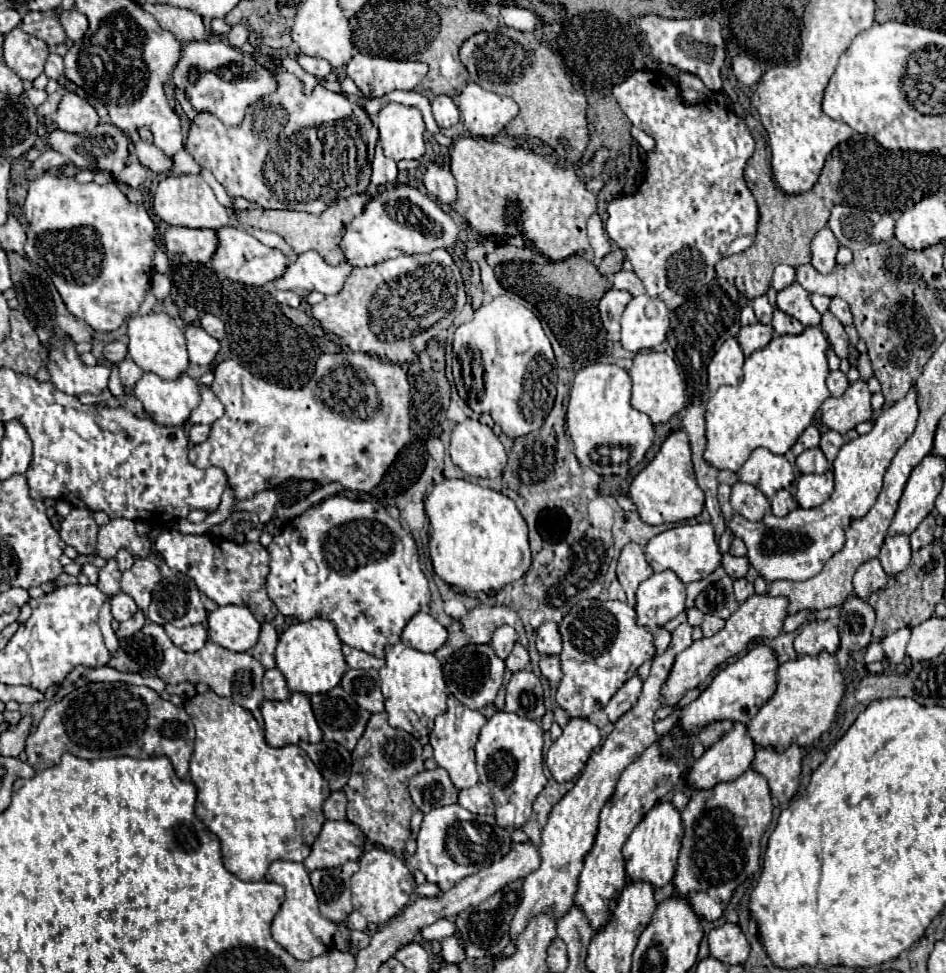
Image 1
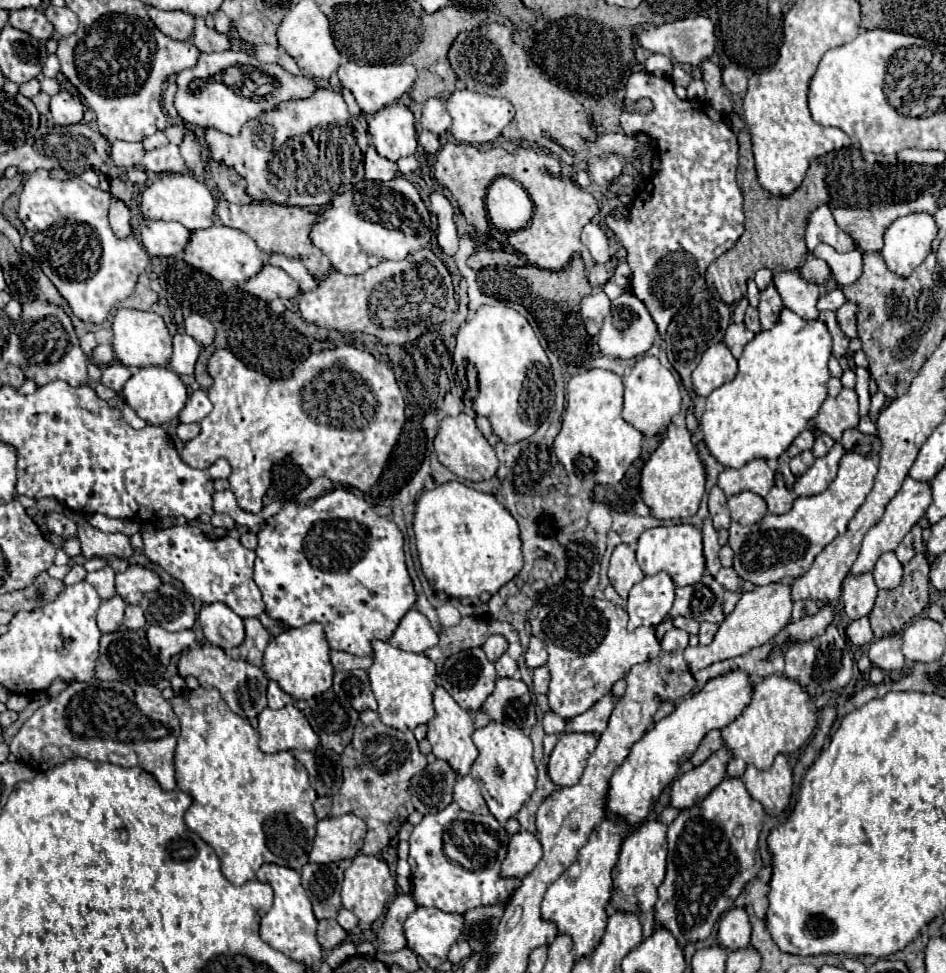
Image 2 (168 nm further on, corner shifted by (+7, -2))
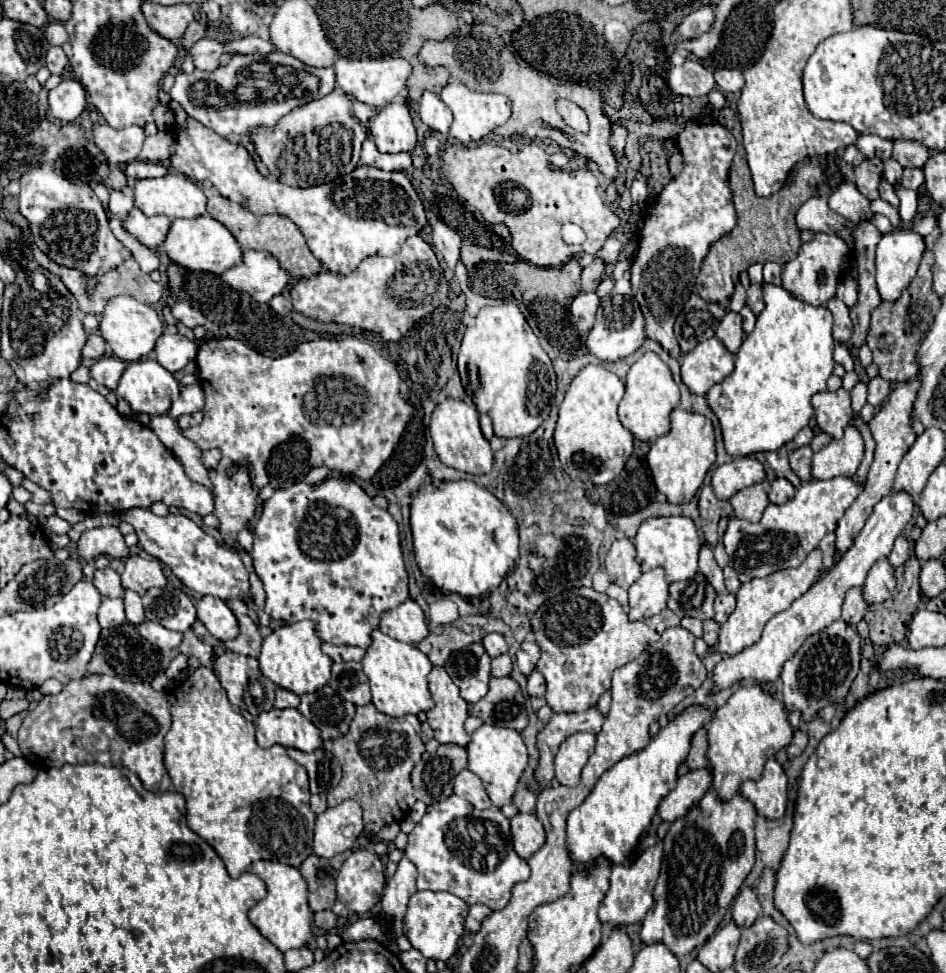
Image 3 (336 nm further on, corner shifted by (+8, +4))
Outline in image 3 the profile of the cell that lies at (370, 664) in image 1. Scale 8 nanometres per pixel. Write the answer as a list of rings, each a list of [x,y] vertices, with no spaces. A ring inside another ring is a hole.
[[[323,643],[321,647],[335,663],[339,661],[361,661],[365,657],[365,649],[361,647],[347,647],[347,645],[333,645],[333,643]]]

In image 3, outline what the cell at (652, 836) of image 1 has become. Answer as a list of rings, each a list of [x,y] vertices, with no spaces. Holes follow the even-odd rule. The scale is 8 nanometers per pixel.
[[[645,835],[639,843],[637,857],[631,859],[631,863],[627,867],[625,865],[611,867],[609,891],[601,903],[601,909],[599,909],[599,919],[603,923],[623,927],[629,923],[637,923],[645,917],[645,913],[653,905],[653,889],[655,889],[655,881],[659,877],[661,859],[663,859],[663,841],[657,835]]]

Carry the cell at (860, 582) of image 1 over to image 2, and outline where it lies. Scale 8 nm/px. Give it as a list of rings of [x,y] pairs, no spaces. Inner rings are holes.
[[[870,573],[858,577],[848,575],[842,583],[842,605],[848,619],[854,621],[870,615],[876,595],[878,595],[878,587]]]

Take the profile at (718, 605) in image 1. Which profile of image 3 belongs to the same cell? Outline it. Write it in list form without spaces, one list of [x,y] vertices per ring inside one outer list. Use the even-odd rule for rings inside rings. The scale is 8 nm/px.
[[[703,573],[669,585],[669,609],[679,617],[695,617],[701,621],[711,619],[715,613],[715,597],[717,593]]]

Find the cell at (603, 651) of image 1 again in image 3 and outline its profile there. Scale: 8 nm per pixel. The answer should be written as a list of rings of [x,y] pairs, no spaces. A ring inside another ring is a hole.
[[[591,587],[571,589],[557,597],[547,599],[547,603],[543,603],[537,609],[537,613],[533,615],[531,625],[533,625],[535,641],[541,647],[541,659],[537,663],[537,669],[543,673],[543,677],[547,681],[545,699],[547,699],[547,705],[555,713],[585,711],[585,709],[597,705],[597,699],[601,697],[601,693],[611,687],[613,671],[623,667],[625,663],[633,661],[635,657],[639,657],[649,643],[655,643],[661,637],[649,625],[645,625],[641,621],[629,621],[627,613],[615,599],[611,599],[605,593],[595,591]]]

